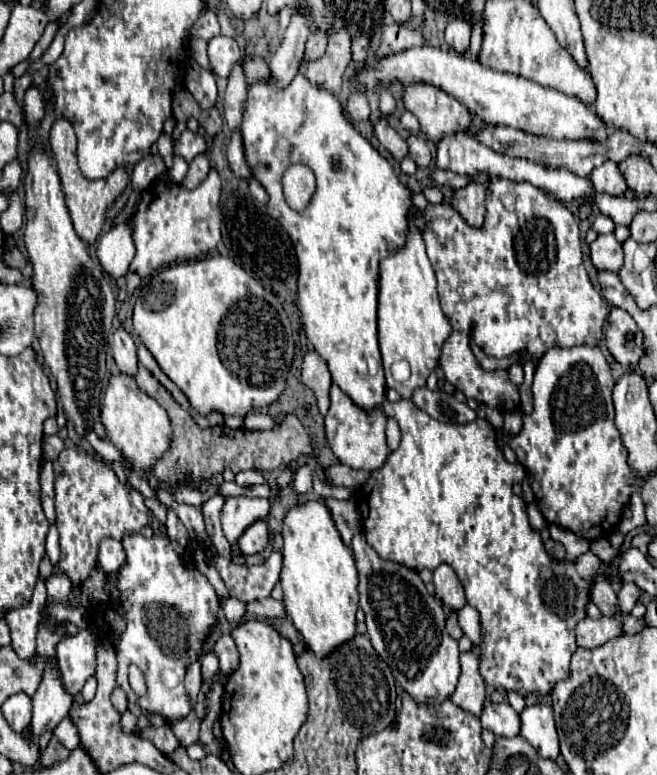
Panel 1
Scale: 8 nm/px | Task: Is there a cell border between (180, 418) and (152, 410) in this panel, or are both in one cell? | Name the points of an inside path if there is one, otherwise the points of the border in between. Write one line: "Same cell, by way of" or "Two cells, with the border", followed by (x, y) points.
Two cells, with the border (134, 376), (137, 386), (149, 394), (149, 396), (155, 398), (169, 415), (172, 426), (172, 440), (170, 448), (163, 455)

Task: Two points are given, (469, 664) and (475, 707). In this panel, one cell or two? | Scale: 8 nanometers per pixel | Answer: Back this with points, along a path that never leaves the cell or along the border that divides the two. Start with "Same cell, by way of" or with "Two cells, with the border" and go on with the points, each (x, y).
Same cell, by way of (471, 686)

